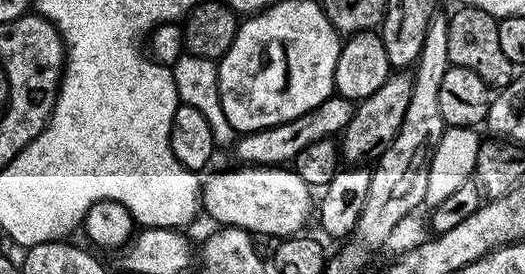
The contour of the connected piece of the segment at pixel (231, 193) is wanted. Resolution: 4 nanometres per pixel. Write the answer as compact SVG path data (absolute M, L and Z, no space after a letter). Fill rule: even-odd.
M240 165L237 171L216 171L202 183L202 207L217 224L240 227L252 234L268 233L283 237L305 230L314 209L314 191L295 169L283 166ZM313 195L313 199L312 199Z

